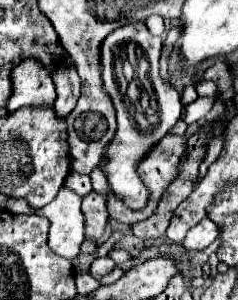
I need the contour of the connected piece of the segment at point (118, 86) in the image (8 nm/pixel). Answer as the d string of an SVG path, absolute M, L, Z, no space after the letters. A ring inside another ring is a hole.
M144 23L118 27L118 31L112 31L102 43L102 81L116 107L118 129L104 153L104 161L98 167L106 175L114 195L132 211L144 209L150 199L150 191L138 177L136 165L176 125L182 115L180 93L160 77L160 53L162 39L150 35Z

